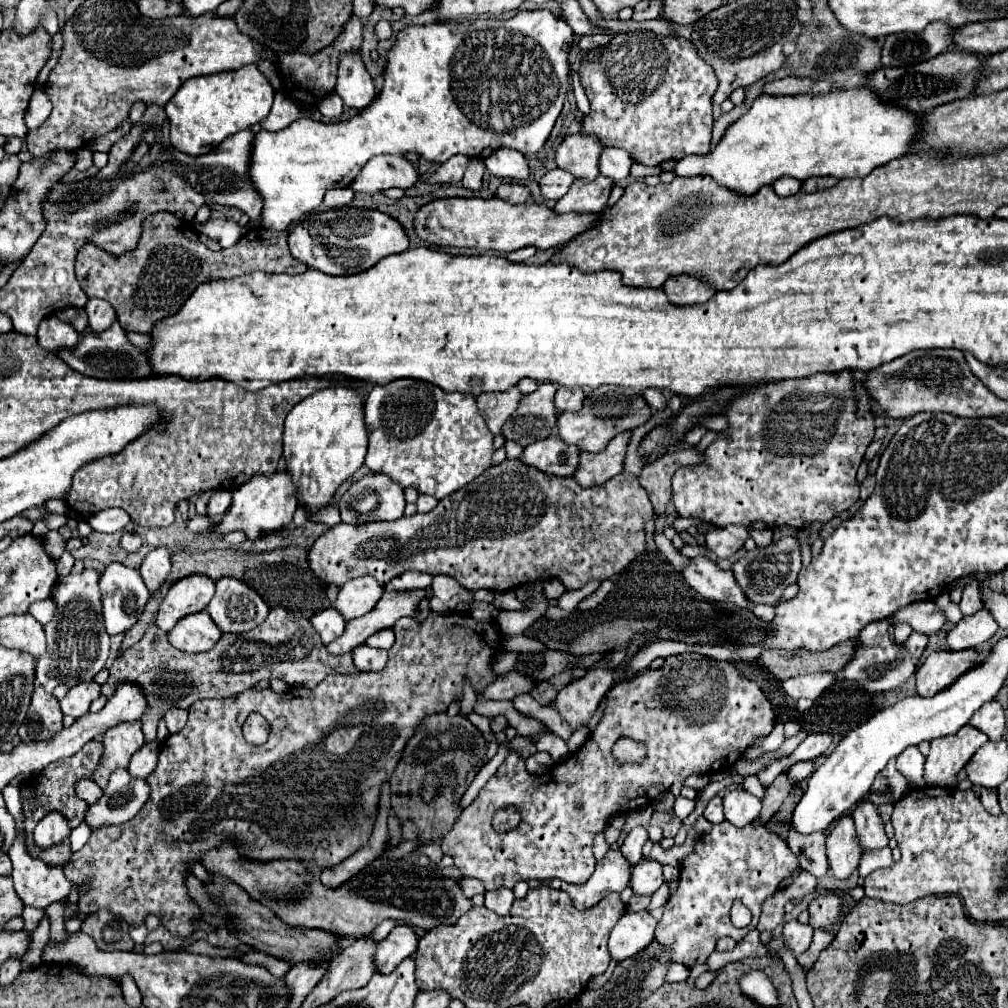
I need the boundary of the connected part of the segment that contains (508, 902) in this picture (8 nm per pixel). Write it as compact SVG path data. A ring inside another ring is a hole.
M499 887L495 891L485 893L485 907L499 913L499 915L507 915L511 905L513 905L513 891L511 889Z

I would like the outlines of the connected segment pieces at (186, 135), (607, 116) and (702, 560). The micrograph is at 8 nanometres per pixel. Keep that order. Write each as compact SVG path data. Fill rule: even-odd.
M245 65L237 71L215 73L209 77L193 77L181 85L173 101L165 105L171 121L171 145L187 155L205 155L225 137L235 135L255 123L261 123L273 105L275 89L257 65Z
M641 29L619 33L609 45L587 53L581 69L609 69L609 79L601 75L601 79L595 77L589 85L585 85L587 97L591 101L591 113L581 123L581 131L597 133L603 145L621 147L643 165L661 165L669 159L679 161L687 155L705 155L711 151L711 97L717 91L717 75L707 61L701 61L689 39L657 37L655 33Z
M693 557L683 567L685 581L705 599L717 603L729 603L737 607L747 607L747 597L737 585L731 571L723 571L709 557Z

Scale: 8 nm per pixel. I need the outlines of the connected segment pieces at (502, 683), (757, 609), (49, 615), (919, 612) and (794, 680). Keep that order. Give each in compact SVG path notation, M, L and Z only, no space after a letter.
M509 671L509 673L499 675L497 681L493 681L493 685L489 685L489 689L485 689L485 693L481 693L481 697L495 699L495 701L499 701L499 699L511 701L513 697L517 697L521 693L529 693L533 687L535 687L535 683L529 677L525 677L517 671Z
M753 605L751 611L753 611L755 617L759 617L765 623L769 623L775 617L775 607L773 605Z
M51 599L37 601L37 603L31 603L31 605L29 605L29 613L31 613L41 625L45 625L45 623L49 623L49 619L53 619L53 615L55 615L55 605L53 605Z
M921 601L921 603L913 603L913 605L899 609L893 615L893 621L909 623L915 631L931 635L931 633L939 631L947 619L945 619L945 613L939 611L933 601Z
M813 673L813 675L799 675L791 677L783 683L783 691L793 699L817 699L831 683L835 681L835 673Z

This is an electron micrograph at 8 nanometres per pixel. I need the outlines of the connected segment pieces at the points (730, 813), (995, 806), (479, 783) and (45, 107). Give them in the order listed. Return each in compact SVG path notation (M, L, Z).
M731 789L723 795L725 819L735 827L749 825L761 813L761 801L745 789Z
M979 789L981 793L981 803L983 807L991 813L991 815L1001 815L1001 807L999 807L999 801L997 801L997 789Z
M500 746L498 748L496 755L479 771L467 791L462 796L460 801L462 809L465 809L472 803L473 799L475 799L487 781L497 772L497 769L503 763L508 754L509 749L506 746Z
M35 89L35 93L31 95L27 113L25 113L25 123L29 129L37 129L43 125L43 121L49 117L51 113L51 101L45 95L43 89Z

